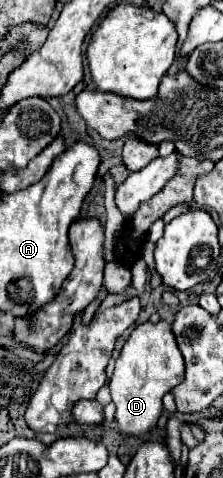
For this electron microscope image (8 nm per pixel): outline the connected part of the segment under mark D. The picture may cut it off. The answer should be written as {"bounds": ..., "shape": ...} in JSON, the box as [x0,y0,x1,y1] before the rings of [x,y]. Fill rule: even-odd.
{"bounds":[110,322,184,436],"shape":[[[142,322],[126,338],[120,358],[110,380],[112,402],[116,404],[116,420],[122,434],[144,436],[148,434],[160,414],[162,414],[162,396],[170,392],[184,378],[184,360],[178,350],[178,344],[168,322]]]}

